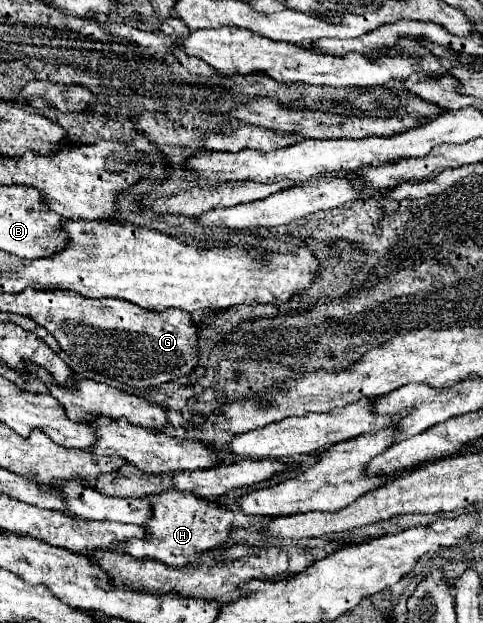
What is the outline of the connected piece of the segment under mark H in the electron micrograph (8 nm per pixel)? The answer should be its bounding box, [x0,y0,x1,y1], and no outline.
[120,492,234,566]

